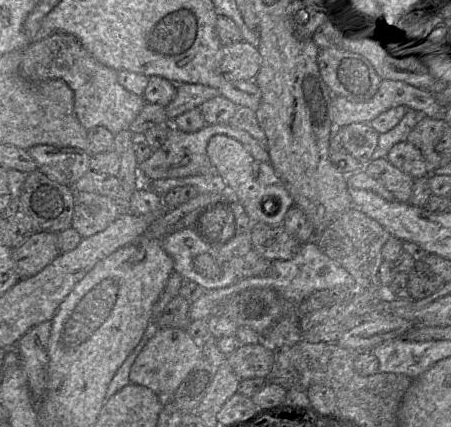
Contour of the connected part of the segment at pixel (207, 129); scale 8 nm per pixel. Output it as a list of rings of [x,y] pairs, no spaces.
[[[207,124],[197,132],[186,133],[173,126],[168,133],[165,143],[156,149],[151,157],[139,164],[141,178],[148,181],[155,181],[162,178],[183,178],[188,176],[205,175],[215,172],[214,167],[207,155],[207,144],[214,135],[226,135],[236,139],[248,150],[254,159],[260,162],[270,162],[267,149],[248,132],[233,128],[228,124]]]

